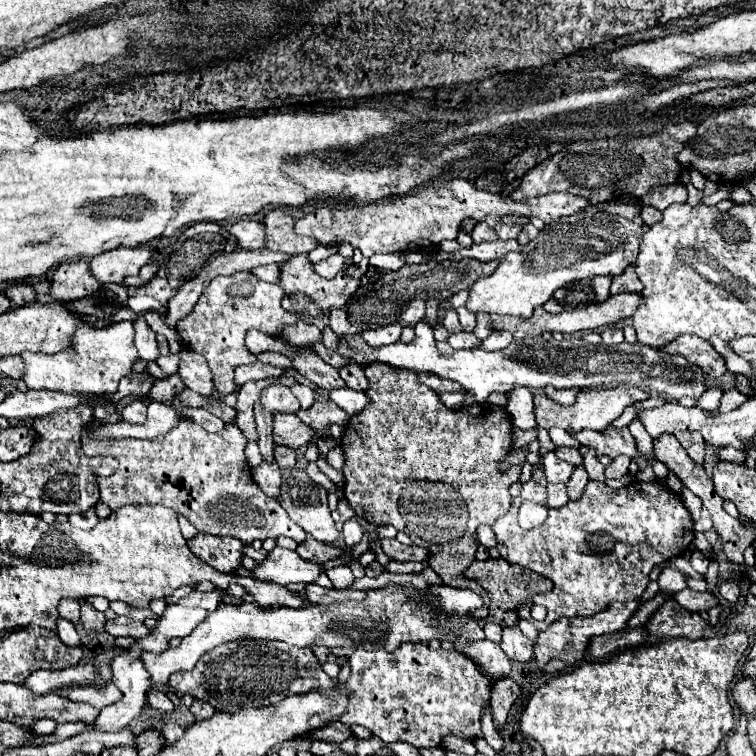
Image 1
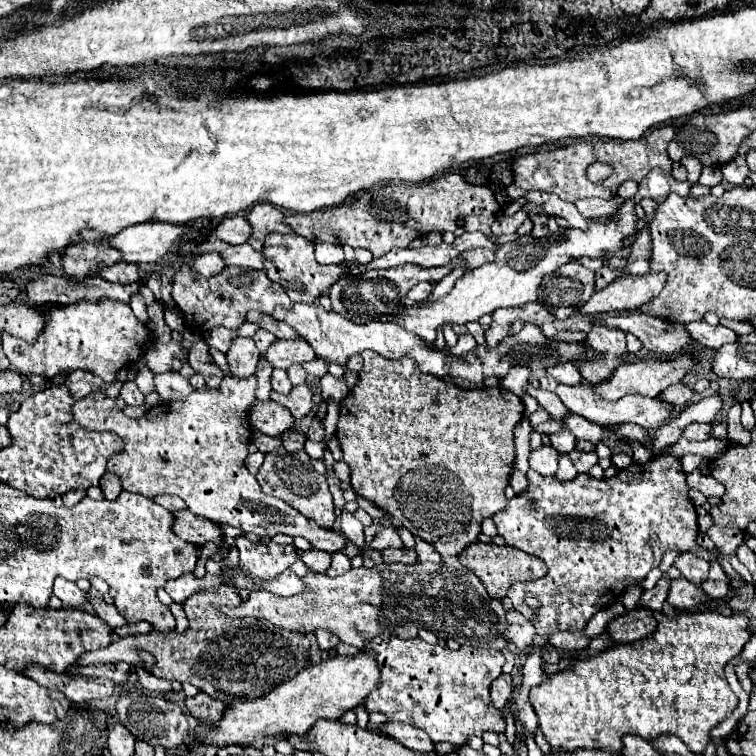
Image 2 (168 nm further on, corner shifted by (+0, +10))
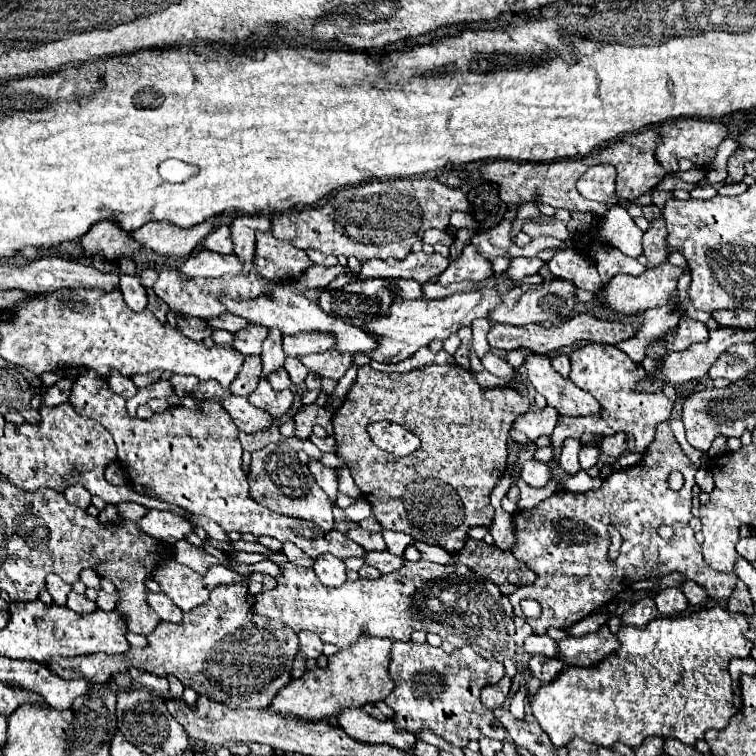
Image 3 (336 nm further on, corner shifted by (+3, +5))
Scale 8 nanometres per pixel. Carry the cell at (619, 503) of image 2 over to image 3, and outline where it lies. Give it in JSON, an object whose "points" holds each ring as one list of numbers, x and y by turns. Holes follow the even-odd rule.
{"points":[[659,423,657,425,657,435,659,439,653,441,651,447,647,447,645,457,641,463,629,467,629,469,619,469,613,471,605,481,603,487,597,491,585,491,585,493,571,493,571,491,555,491,551,497,547,497,545,501,541,501,537,507,533,509,525,509,525,511,517,511,513,515,513,531,515,531,515,543,511,547,511,553,525,561,535,573,537,573,537,581,531,585,523,585,519,587,515,593,509,595,509,601,515,609,515,615,521,615,519,609,519,601,523,597,533,597,541,603,543,613,537,619,527,619,529,625,533,627,535,633,547,633,549,627,557,627,557,629,569,629,571,625,575,625,577,621,581,621,583,617,591,615,595,609,609,605,611,601,617,599,617,595,625,593,631,589,633,583,637,581,645,581,651,577,659,577,659,575,669,575,671,571,679,571,683,575,687,575,687,579,701,583,709,597,717,599,717,601,727,601,737,585,737,575,731,573,719,573,715,571,709,563,705,563,703,555,701,555,701,545,695,539,693,529,689,527,691,521,691,489,695,485,695,467,689,463,687,455,683,453,683,449,679,447,679,443,673,437,671,425],[677,469,683,473,685,477,685,485,681,487,681,491,671,491,667,487,667,475],[609,525,613,525,621,537,623,537,623,545,621,545,621,553,615,561,609,561,607,553,609,553],[669,525,673,527,673,537,671,539,663,539,659,537,659,527]]}

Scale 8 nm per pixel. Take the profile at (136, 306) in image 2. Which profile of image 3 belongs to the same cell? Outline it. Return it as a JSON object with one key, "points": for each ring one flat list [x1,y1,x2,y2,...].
{"points":[[121,275,121,283,119,283,119,289,125,297,125,303,131,311,143,311,147,307,147,295,145,295,145,289,139,281,139,277,129,277,129,275]]}

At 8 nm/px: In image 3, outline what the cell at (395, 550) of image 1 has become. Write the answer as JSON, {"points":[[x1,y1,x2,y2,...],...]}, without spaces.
{"points":[[353,527,353,529,347,531,347,537,353,539,355,543,359,543,367,553,369,551,383,551,383,549,387,549,385,539,381,537,381,533,371,533,371,531,365,531,361,527]]}

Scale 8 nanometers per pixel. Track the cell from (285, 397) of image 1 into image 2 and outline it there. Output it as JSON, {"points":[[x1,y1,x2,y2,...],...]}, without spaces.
{"points":[[274,370,272,372,272,388,276,390,276,392,282,392,282,394,288,394,290,392,290,388,292,388,292,384,290,384,290,380,288,380,288,374,286,374,286,370]]}

